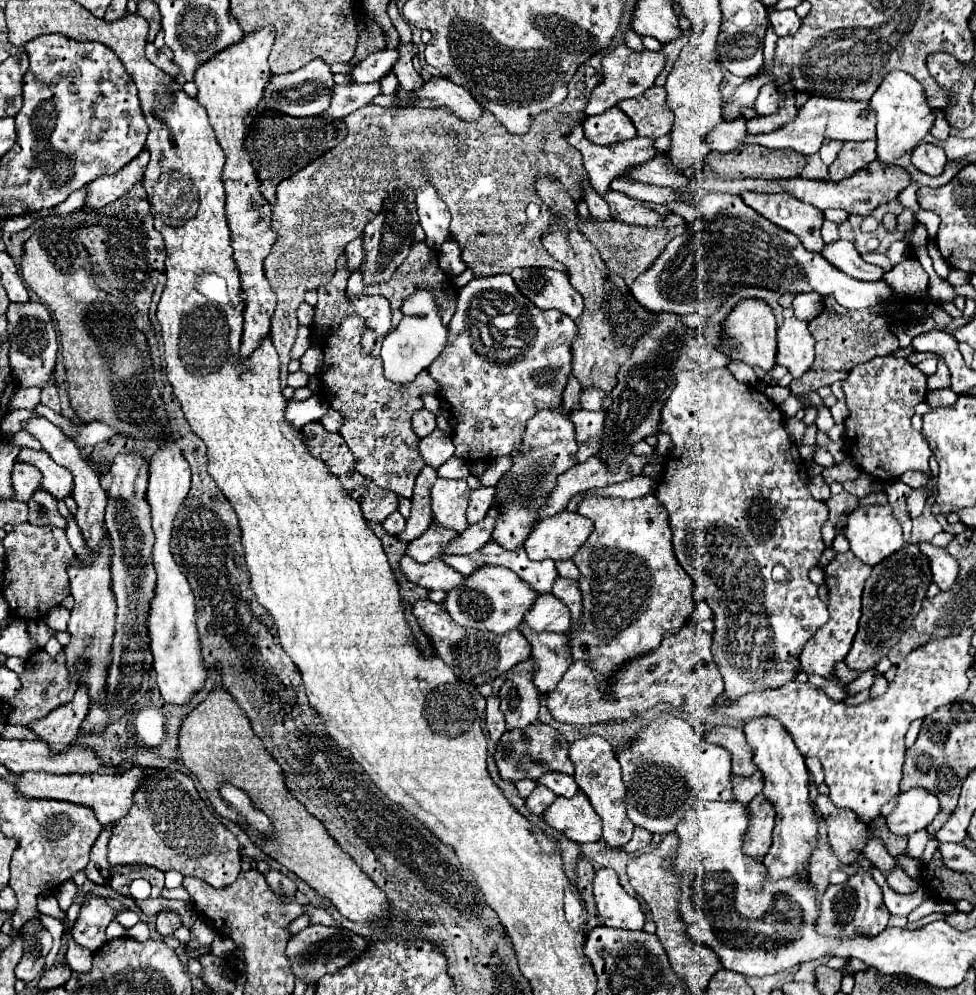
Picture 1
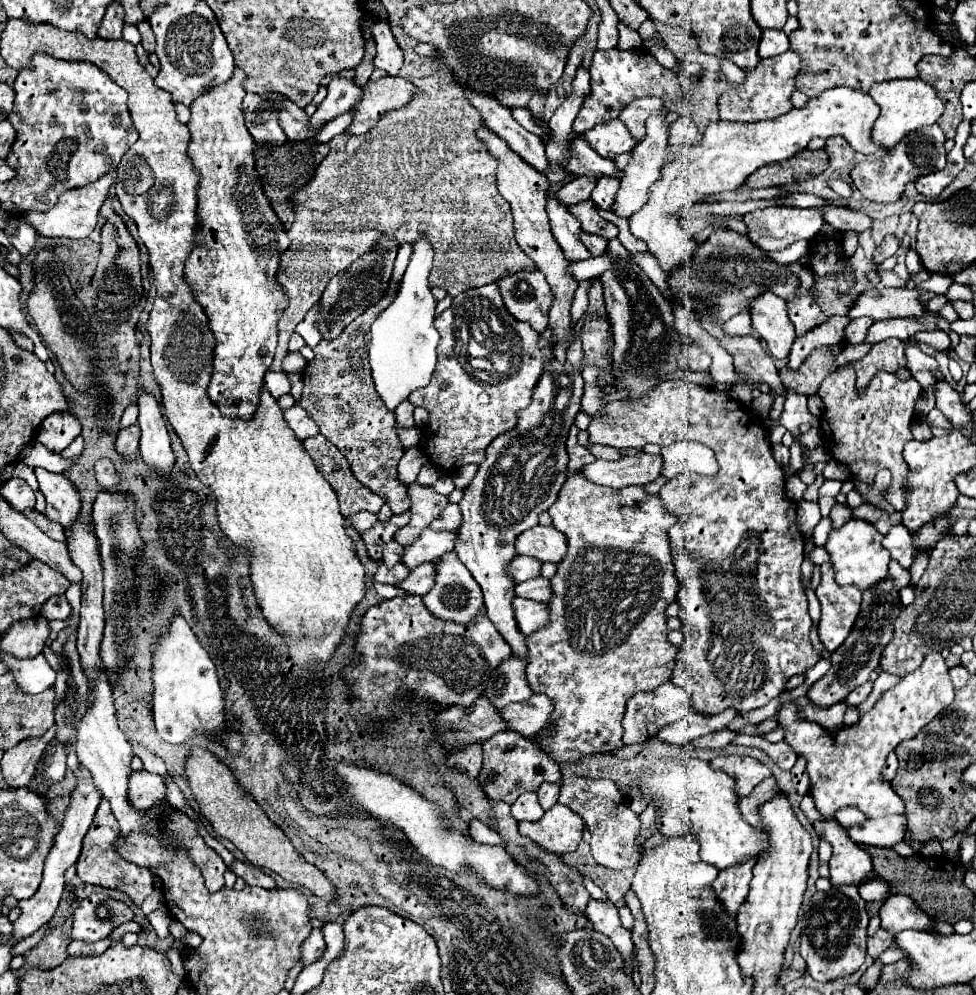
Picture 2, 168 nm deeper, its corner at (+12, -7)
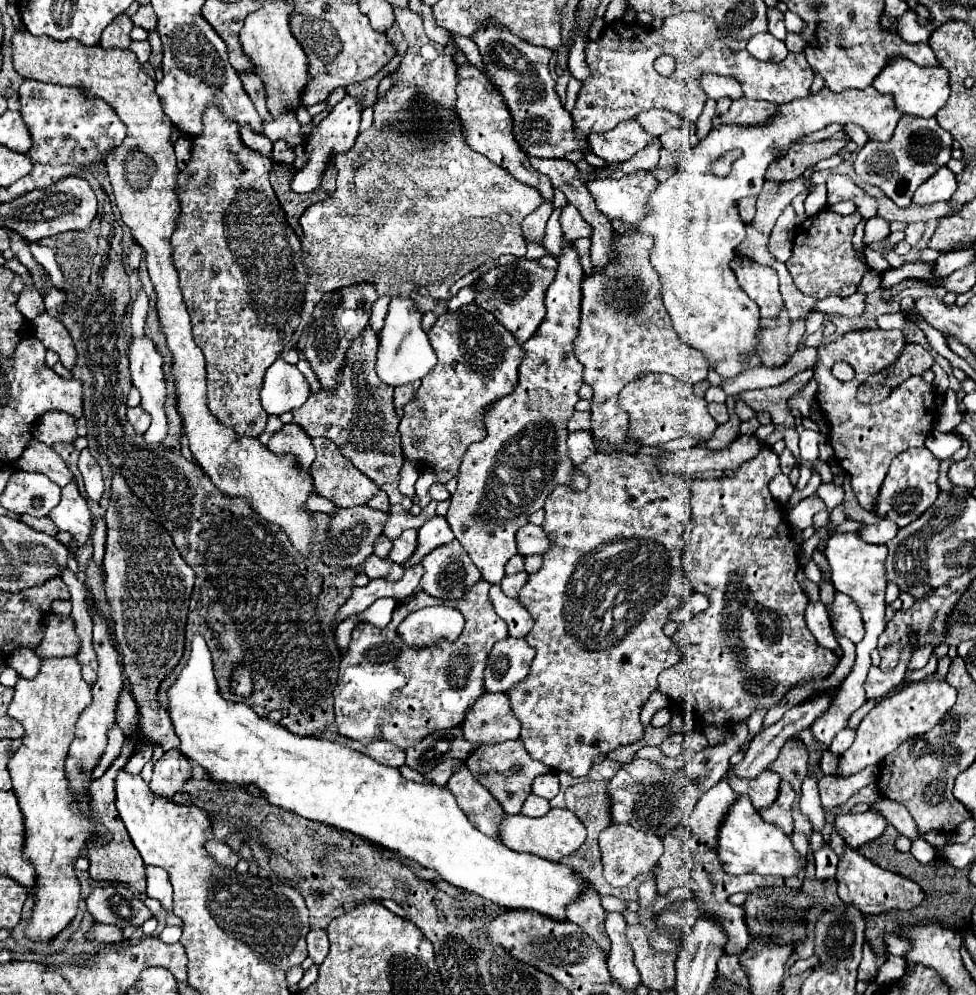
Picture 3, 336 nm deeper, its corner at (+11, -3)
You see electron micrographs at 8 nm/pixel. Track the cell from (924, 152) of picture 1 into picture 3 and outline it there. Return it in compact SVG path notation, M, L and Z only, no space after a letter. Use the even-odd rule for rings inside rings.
M945 165L915 191L913 201L919 203L919 205L935 203L935 201L947 201L947 199L953 197L955 191L957 191L957 177Z

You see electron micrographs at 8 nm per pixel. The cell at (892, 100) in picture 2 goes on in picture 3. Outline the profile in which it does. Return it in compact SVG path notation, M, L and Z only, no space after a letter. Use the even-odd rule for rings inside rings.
M897 57L877 75L877 79L873 81L873 87L879 93L893 95L895 107L901 115L935 117L937 111L943 109L949 99L949 73L941 67L917 67L911 61Z

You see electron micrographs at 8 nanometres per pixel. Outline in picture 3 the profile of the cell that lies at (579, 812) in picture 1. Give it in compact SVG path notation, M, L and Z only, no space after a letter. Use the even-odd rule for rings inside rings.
M553 807L545 817L539 817L539 819L531 819L521 813L505 815L505 821L501 823L499 831L503 835L501 839L505 845L513 847L515 851L527 851L527 853L539 855L549 861L559 861L559 859L571 855L585 841L585 825L579 821L579 817L573 811L561 809L561 807Z

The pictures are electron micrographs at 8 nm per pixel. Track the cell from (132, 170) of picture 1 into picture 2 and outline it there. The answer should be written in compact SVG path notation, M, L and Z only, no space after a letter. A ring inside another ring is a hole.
M104 175L98 181L94 181L92 185L84 185L80 189L70 189L68 193L62 193L58 197L58 201L52 209L48 209L44 213L24 213L22 221L32 225L32 229L36 229L44 237L70 237L70 239L88 237L92 233L92 229L96 227L98 211L104 203L112 183L114 183L114 179L110 175Z

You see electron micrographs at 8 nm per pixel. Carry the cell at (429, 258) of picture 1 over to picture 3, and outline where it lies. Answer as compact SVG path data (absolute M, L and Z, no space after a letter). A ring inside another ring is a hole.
M367 325L345 353L345 363L337 373L337 385L333 389L319 387L317 393L309 393L309 401L291 409L291 413L295 423L305 427L309 437L331 439L363 475L389 495L391 505L399 503L411 509L411 499L397 491L397 475L405 461L401 453L399 417L393 407L393 387L385 385L375 373L375 351L377 333Z

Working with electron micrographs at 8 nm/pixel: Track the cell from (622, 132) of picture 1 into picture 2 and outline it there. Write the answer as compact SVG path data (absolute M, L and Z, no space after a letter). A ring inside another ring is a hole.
M618 119L596 125L584 133L584 139L606 159L614 159L620 153L630 153L636 147L630 131Z

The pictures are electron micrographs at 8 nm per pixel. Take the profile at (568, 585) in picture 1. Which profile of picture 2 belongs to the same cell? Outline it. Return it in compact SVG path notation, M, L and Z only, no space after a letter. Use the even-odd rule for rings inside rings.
M534 577L532 581L518 583L514 589L516 589L516 597L524 597L532 601L550 601L552 597L550 581L544 577Z

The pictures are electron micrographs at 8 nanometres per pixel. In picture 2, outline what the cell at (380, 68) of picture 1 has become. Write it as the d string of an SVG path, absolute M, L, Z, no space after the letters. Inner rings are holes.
M334 77L332 83L328 85L328 95L316 109L316 113L310 117L308 127L310 129L322 129L326 123L336 119L338 115L350 111L362 97L362 89L354 85L352 79L340 79Z

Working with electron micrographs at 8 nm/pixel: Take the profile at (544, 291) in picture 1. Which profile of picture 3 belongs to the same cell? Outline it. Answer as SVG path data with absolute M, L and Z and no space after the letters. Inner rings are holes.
M517 259L511 265L501 265L483 273L475 301L483 309L497 315L497 319L523 343L537 333L541 321L545 319L545 293L553 277L553 269L543 269L529 259Z

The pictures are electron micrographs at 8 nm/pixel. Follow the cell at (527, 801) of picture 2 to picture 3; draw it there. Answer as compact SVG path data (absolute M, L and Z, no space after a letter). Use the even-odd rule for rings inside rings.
M531 793L531 795L527 797L527 801L523 803L521 813L527 815L527 817L543 817L549 809L551 809L551 807L549 807L549 801L547 801L547 799L537 797L537 795Z

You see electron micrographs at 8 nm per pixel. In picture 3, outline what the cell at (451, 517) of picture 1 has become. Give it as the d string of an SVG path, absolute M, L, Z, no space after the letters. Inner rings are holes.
M431 501L427 507L421 509L419 515L413 515L411 511L405 511L401 505L391 505L389 509L389 521L385 525L385 535L389 539L397 539L405 529L419 529L427 519L435 515L437 501Z

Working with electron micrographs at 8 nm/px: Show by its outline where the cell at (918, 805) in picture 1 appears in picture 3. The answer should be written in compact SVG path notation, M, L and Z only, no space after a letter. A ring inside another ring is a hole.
M873 809L865 813L847 813L835 819L835 829L843 837L843 841L853 849L881 837L887 825L889 821Z

